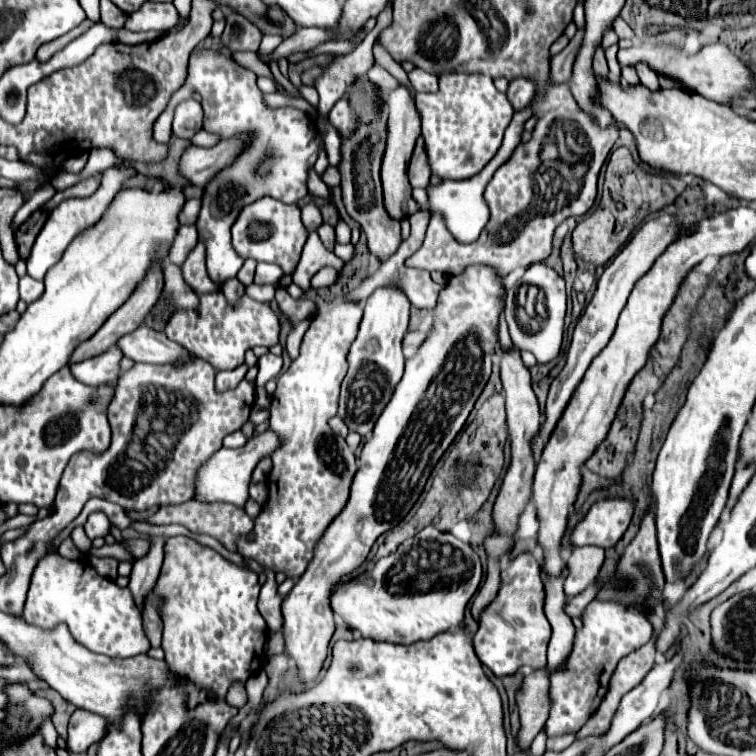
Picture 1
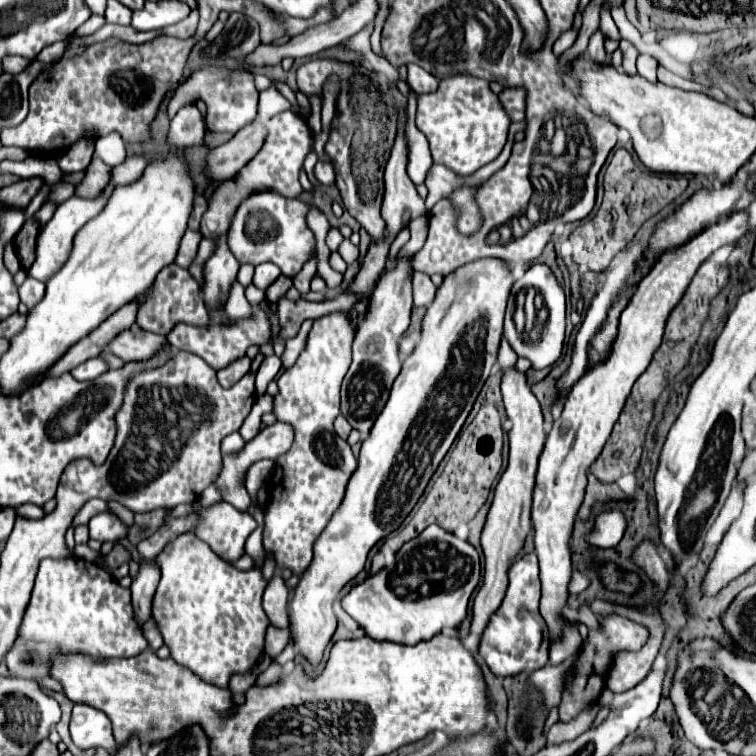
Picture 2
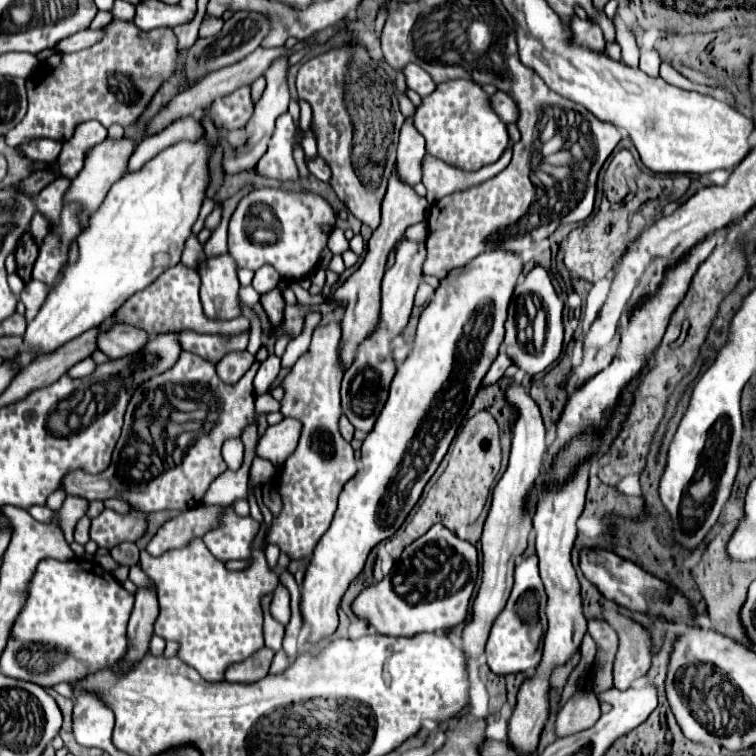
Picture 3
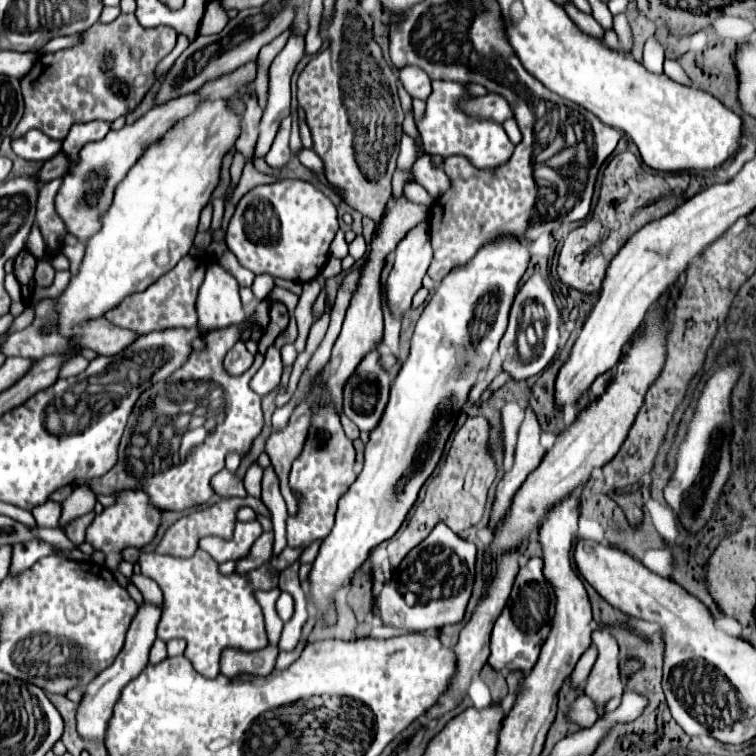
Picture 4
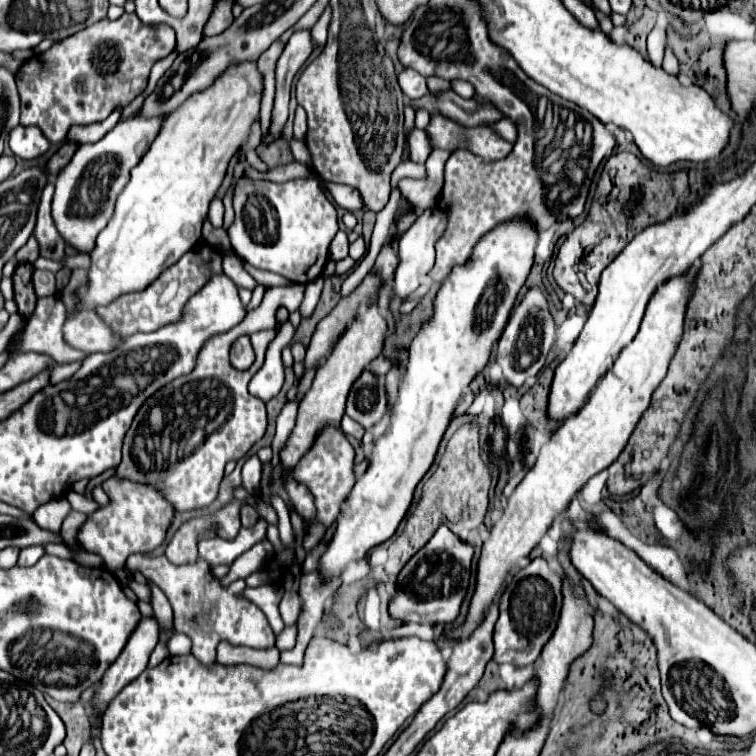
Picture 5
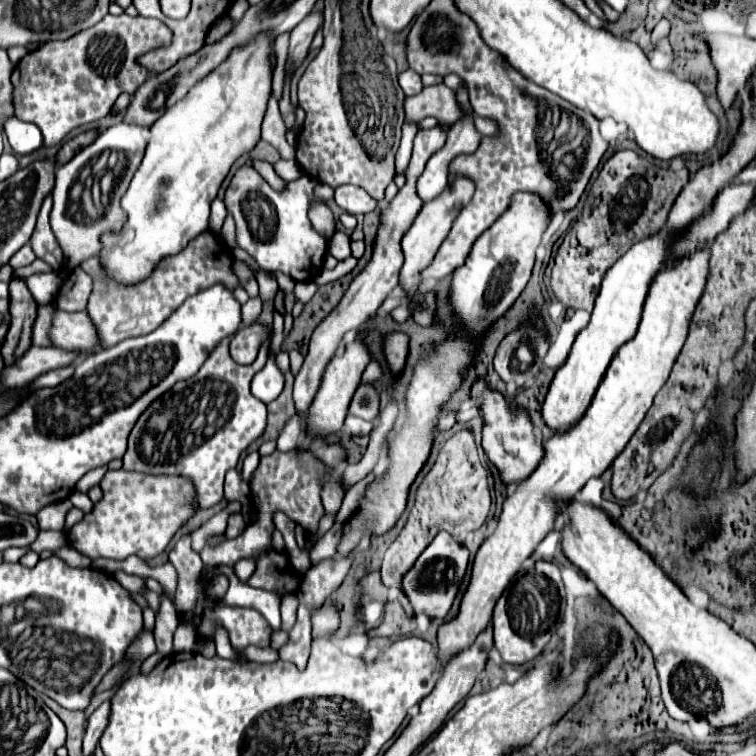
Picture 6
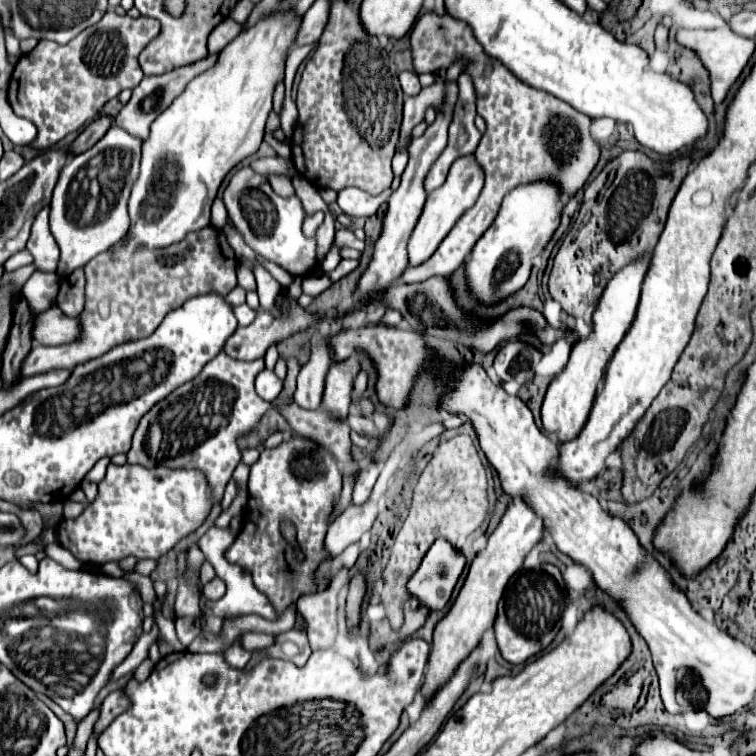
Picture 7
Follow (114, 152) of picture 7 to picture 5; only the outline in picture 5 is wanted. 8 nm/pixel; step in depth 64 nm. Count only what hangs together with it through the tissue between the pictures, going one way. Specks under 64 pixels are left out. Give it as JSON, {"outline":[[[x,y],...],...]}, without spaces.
{"outline":[[[160,114],[152,118],[140,116],[140,118],[118,122],[102,140],[80,146],[74,158],[70,160],[70,164],[56,178],[52,216],[56,220],[56,226],[60,226],[60,234],[66,238],[66,242],[78,248],[82,254],[88,254],[92,250],[98,232],[108,224],[114,212],[116,196],[128,182],[130,170],[140,162],[148,146],[158,136],[166,116],[168,114]]]}

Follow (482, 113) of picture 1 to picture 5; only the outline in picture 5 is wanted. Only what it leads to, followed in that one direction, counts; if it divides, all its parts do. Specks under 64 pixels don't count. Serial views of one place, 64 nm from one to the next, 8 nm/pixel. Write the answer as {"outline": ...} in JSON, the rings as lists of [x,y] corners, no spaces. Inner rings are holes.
{"outline":[[[428,78],[428,88],[430,88],[430,92],[434,94],[434,96],[440,96],[442,92],[448,92],[448,90],[452,90],[452,84],[448,82],[448,80],[442,80],[442,78]],[[438,112],[430,116],[426,134],[430,138],[432,148],[442,148],[450,152],[468,150],[474,156],[482,158],[484,162],[504,160],[512,152],[512,144],[506,142],[494,128],[490,126],[466,128]]]}

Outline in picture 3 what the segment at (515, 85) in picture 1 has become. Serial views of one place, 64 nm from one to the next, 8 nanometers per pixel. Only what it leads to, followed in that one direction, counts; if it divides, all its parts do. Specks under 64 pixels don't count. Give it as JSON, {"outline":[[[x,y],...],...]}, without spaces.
{"outline":[[[496,92],[492,96],[492,108],[496,108],[496,112],[500,112],[500,118],[506,122],[506,124],[516,124],[518,122],[518,106],[514,102],[514,98],[506,92]]]}

